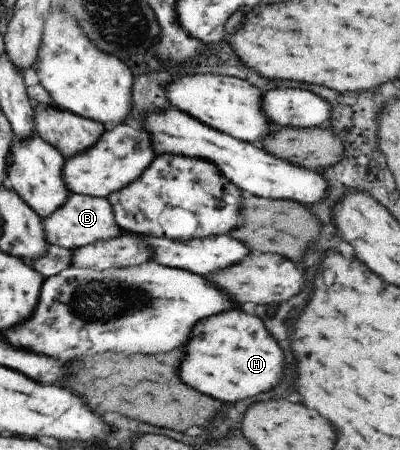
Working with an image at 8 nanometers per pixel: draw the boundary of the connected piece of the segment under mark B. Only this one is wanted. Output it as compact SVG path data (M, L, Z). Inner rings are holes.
M71 193L68 200L52 216L42 219L44 234L49 244L74 250L108 238L116 238L122 229L114 220L111 202L104 197L93 197Z

